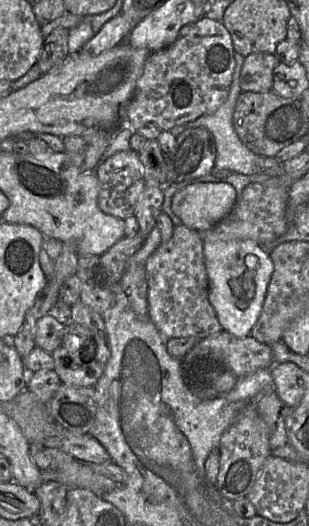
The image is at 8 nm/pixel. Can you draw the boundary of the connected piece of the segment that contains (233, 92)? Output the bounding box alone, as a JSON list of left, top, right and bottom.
[169,52,259,175]

